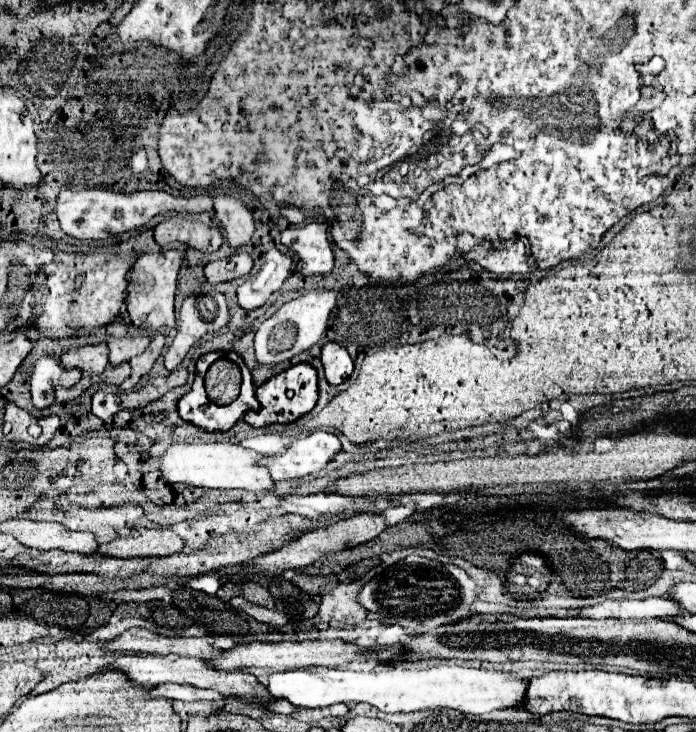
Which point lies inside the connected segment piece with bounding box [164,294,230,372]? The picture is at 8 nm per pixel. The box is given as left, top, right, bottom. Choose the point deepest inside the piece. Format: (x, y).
(199, 315)

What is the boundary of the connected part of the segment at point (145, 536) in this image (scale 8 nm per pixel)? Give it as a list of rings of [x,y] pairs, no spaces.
[[[140,530],[140,536],[122,536],[108,544],[100,544],[98,554],[130,558],[130,556],[170,556],[182,552],[184,540],[172,530]]]

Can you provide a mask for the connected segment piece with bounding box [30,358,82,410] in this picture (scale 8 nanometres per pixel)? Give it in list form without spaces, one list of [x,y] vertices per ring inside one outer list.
[[[38,358],[30,380],[32,402],[38,410],[54,404],[54,390],[58,386],[74,386],[82,378],[80,370],[64,370],[54,358]]]

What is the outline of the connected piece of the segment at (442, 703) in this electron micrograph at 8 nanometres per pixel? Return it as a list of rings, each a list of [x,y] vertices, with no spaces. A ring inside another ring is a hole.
[[[398,662],[390,664],[392,670],[382,672],[354,672],[340,668],[304,668],[292,672],[276,672],[266,680],[266,688],[274,698],[286,698],[296,706],[306,708],[326,708],[338,702],[366,702],[382,712],[416,712],[416,710],[432,710],[432,708],[454,708],[464,714],[484,714],[492,710],[508,710],[522,708],[526,700],[526,684],[530,678],[514,676],[500,670],[484,670],[484,668],[460,668],[460,666],[434,666],[434,668],[404,668]]]

